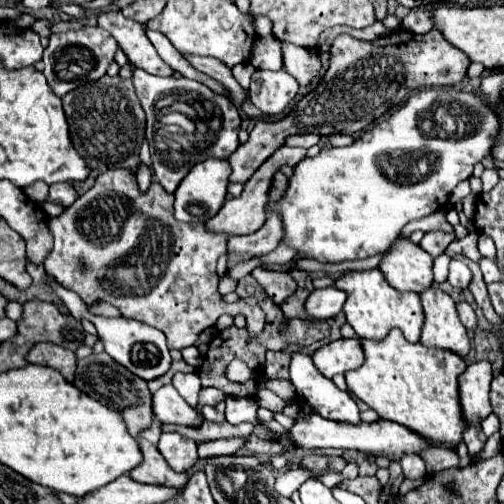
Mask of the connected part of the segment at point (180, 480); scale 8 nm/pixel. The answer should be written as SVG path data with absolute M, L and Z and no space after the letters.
M139 438L139 448L143 454L143 462L139 466L135 466L135 470L129 472L129 476L135 482L143 482L143 484L167 484L167 486L177 486L183 488L189 480L189 474L177 474L169 468L169 464L165 462L165 458L159 454L157 446L147 442L145 438Z

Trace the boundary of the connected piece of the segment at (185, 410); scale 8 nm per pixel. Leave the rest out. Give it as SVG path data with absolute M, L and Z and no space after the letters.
M171 384L161 386L153 394L153 412L155 412L155 418L163 424L183 424L193 428L203 424L201 410L195 406L189 406Z

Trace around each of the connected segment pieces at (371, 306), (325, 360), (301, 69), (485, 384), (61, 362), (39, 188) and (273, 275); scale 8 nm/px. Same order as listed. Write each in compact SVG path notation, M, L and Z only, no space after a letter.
M379 268L361 270L361 272L347 270L343 276L339 276L335 280L333 286L347 292L347 302L343 306L343 312L345 312L347 322L353 326L353 330L357 332L359 338L381 340L387 336L387 332L391 328L399 328L409 342L419 340L419 332L421 332L421 324L423 324L423 308L421 308L419 296L391 288L385 282Z
M339 338L335 342L329 342L319 350L315 350L313 362L315 362L315 368L327 378L359 368L363 364L361 342L357 338L351 338L351 340Z
M283 44L283 66L289 74L297 78L301 88L309 86L323 68L317 50L307 50L295 44Z
M485 360L469 364L467 370L459 376L459 402L463 420L467 424L463 430L463 442L467 444L469 454L477 454L487 440L487 436L481 430L481 420L487 418L487 414L491 414L491 380L491 364Z
M43 342L43 344L35 344L27 356L27 360L31 364L43 364L43 366L51 366L55 370L59 370L63 374L63 378L67 382L73 382L75 376L75 354L67 348L55 346L51 342Z
M33 182L31 186L27 186L27 190L23 190L27 194L27 198L31 198L33 202L39 202L43 204L45 198L47 198L47 192L49 192L49 186L45 182Z
M257 266L251 272L251 276L261 284L261 288L273 298L275 304L281 304L289 294L295 292L295 282L287 272L277 272Z

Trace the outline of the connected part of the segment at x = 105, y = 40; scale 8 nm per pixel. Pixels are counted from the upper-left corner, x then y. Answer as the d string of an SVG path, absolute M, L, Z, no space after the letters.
M85 26L81 32L65 32L65 34L53 34L49 38L49 46L43 52L43 62L45 62L45 78L47 84L51 86L51 90L57 96L65 96L67 92L87 84L87 82L95 82L101 76L105 76L109 64L115 60L115 52L117 52L117 42L111 34L107 34L107 30L95 26L89 28Z

